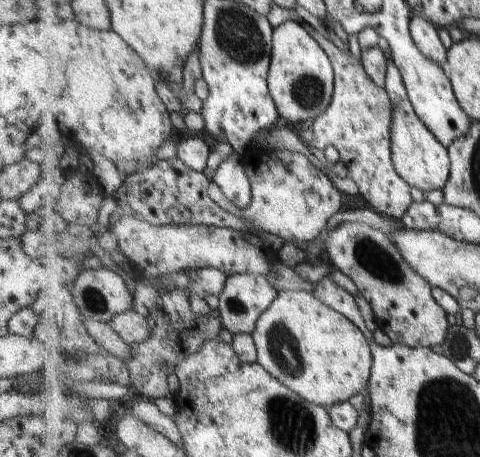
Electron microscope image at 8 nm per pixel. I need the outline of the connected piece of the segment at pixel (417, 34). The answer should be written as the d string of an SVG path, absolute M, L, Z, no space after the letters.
M419 14L412 17L410 24L411 34L419 50L445 69L448 49L445 48L443 40L441 40L441 36L439 36L438 28L439 27L433 24L432 21Z

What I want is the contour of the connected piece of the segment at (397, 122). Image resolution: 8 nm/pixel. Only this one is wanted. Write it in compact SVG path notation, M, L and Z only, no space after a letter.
M389 59L386 89L394 105L394 124L391 129L392 152L395 168L413 188L420 189L424 194L431 190L443 190L450 179L450 149L431 132L430 128L419 118L414 104L407 92L401 70Z

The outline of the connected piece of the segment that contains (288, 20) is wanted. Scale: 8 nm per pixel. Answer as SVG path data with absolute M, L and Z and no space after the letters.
M273 3L265 17L274 27L269 88L283 123L297 128L303 120L314 121L330 107L334 98L334 65L319 41L302 25L294 9L287 10Z

